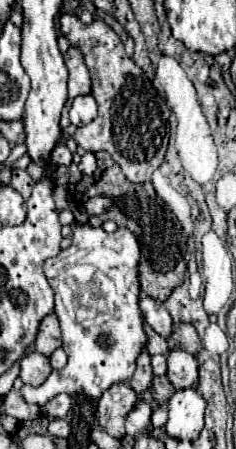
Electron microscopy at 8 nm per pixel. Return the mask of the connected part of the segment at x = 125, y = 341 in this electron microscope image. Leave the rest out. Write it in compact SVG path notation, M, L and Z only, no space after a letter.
M77 223L73 227L73 243L69 249L63 249L57 257L47 259L43 265L43 271L47 275L47 281L51 289L55 291L55 315L61 323L61 341L63 349L69 355L69 361L63 369L51 371L51 375L37 387L23 385L21 393L27 403L45 405L59 393L75 395L81 393L83 397L97 401L111 385L129 381L135 371L135 363L139 353L143 351L147 343L147 335L143 331L143 315L139 309L139 243L135 235L119 227L113 233L103 231L101 227L89 227L87 223Z

